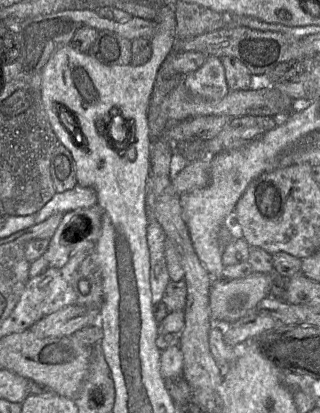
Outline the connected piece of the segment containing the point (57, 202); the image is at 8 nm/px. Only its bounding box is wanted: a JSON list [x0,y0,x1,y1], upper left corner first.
[35,184,97,224]

